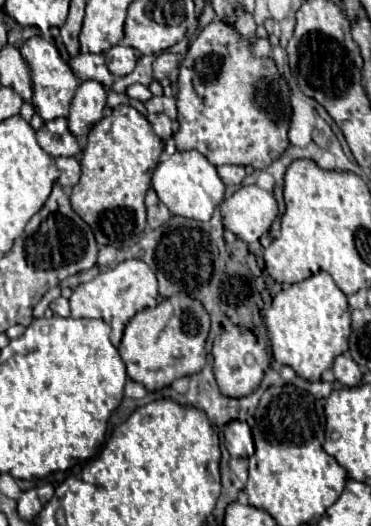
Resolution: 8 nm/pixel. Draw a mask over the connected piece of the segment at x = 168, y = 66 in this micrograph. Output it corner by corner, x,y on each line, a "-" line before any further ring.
162,52
154,60
154,78
164,80
176,68
178,68
178,56
170,54
170,52

